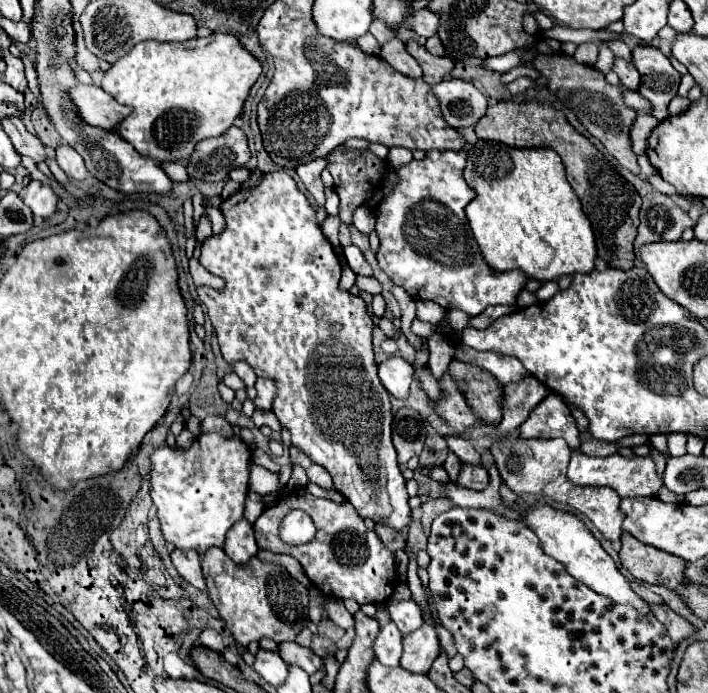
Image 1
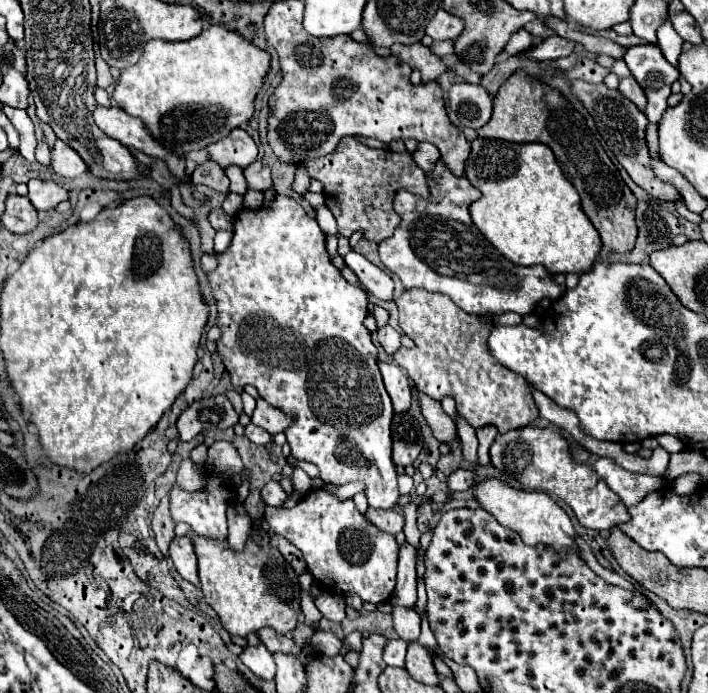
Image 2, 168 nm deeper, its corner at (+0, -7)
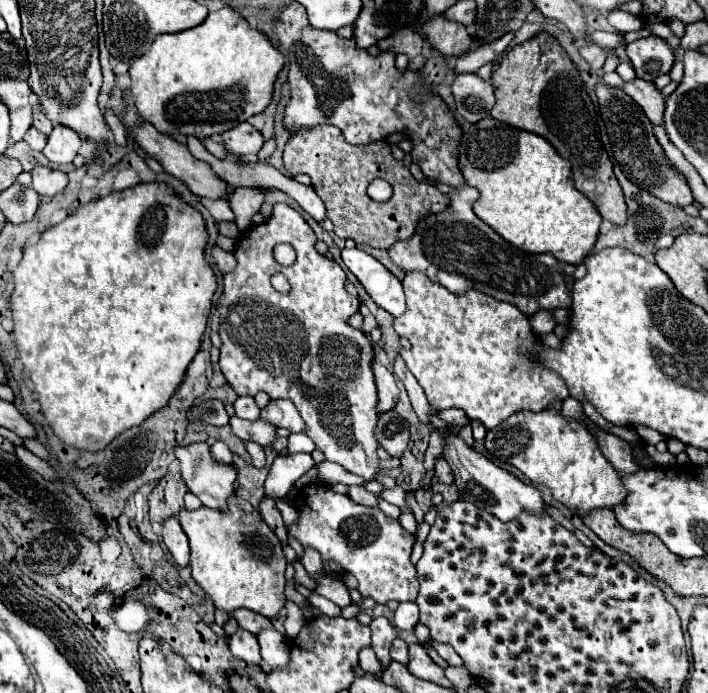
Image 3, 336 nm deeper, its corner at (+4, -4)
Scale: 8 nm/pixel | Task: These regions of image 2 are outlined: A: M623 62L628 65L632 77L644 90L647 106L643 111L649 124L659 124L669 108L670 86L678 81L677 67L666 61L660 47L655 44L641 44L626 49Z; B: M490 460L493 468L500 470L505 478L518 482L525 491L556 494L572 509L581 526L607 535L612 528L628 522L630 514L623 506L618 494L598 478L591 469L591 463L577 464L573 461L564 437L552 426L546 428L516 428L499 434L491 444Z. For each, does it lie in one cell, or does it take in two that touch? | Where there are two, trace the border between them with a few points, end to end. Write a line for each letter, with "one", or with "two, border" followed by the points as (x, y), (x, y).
A: one
B: one

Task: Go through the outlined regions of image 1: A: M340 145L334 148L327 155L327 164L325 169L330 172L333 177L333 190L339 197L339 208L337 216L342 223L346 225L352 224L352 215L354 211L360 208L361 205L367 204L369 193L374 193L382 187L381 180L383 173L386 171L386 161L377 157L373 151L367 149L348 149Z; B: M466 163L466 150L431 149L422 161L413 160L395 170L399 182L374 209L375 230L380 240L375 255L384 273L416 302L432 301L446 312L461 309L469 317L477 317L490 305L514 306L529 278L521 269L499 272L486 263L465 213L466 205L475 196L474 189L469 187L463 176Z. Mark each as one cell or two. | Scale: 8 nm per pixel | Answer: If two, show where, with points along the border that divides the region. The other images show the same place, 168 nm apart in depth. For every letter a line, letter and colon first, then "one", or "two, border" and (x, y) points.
A: one
B: one

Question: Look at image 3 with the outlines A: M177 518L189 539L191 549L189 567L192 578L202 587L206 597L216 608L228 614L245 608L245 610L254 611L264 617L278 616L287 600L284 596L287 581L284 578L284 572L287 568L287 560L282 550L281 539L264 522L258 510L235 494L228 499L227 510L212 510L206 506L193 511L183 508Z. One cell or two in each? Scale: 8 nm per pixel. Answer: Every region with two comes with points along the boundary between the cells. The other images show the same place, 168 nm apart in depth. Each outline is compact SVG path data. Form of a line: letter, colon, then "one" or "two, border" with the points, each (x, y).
A: one

